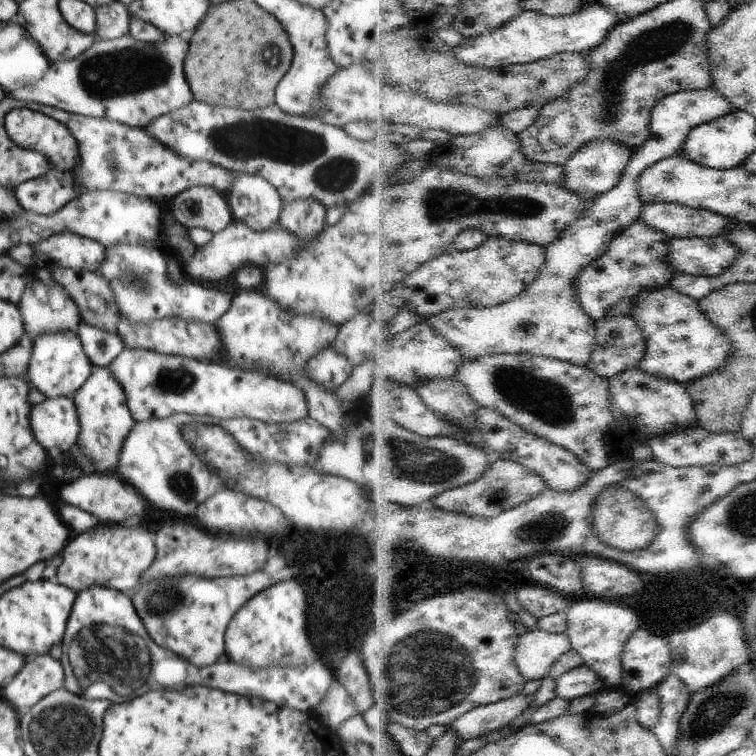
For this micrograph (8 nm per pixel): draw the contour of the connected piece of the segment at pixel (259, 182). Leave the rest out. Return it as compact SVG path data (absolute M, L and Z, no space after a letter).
M246 172L236 173L226 199L233 220L250 226L254 232L270 230L279 223L283 200L265 178Z

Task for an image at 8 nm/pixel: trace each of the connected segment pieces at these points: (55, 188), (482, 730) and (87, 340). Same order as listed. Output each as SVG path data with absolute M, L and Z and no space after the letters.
M29 108L14 109L7 113L5 127L9 137L19 147L24 149L34 148L34 150L46 154L54 162L52 170L44 178L36 178L36 180L16 185L14 196L16 196L18 204L24 210L36 212L36 214L54 214L54 212L66 206L66 202L76 198L72 170L74 170L74 158L78 154L78 148L74 144L74 138L70 136L70 132L66 128L62 128L58 122L54 122L52 118L48 118L46 114L38 111L32 112L32 109Z
M517 694L512 698L501 700L500 702L478 706L468 714L459 718L454 728L458 730L461 742L490 736L516 720L516 716L522 714L532 706L533 698L526 694Z
M80 321L78 324L78 338L82 342L84 354L88 356L88 360L93 366L104 368L122 352L126 344L122 342L122 338L118 338L116 334L108 334L100 328L88 326L86 322Z

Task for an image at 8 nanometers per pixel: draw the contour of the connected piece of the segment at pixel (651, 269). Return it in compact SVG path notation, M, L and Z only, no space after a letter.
M646 220L636 222L634 226L618 234L613 239L609 252L578 276L578 298L588 314L596 321L633 317L646 290L672 287L678 270L674 268L674 262L670 262L670 242L672 238L669 234L648 226Z

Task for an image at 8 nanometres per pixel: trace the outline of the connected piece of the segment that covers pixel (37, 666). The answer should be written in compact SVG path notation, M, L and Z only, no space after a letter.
M52 656L26 657L22 670L6 684L4 698L18 714L28 712L41 698L64 687L62 663Z

